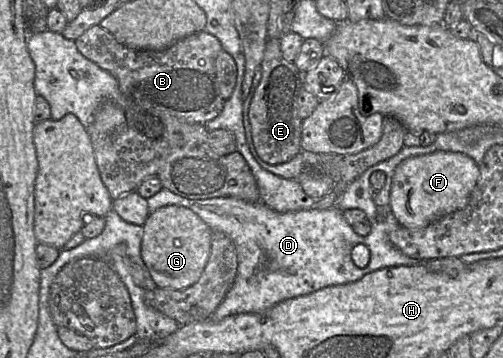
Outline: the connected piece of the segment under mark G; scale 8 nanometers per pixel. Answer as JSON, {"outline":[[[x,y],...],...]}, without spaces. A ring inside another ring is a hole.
{"outline":[[[169,205],[150,213],[144,224],[142,258],[160,288],[183,290],[195,284],[208,262],[213,230],[189,208]]]}

